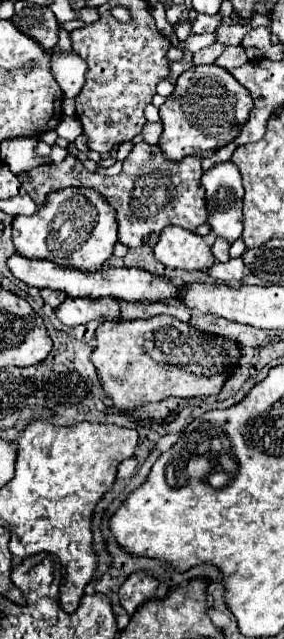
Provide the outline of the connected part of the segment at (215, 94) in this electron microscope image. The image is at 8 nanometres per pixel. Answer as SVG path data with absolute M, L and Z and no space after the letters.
M201 64L185 70L175 84L173 94L159 108L163 134L159 146L169 160L179 162L185 156L211 156L239 136L253 110L251 94L221 66Z

